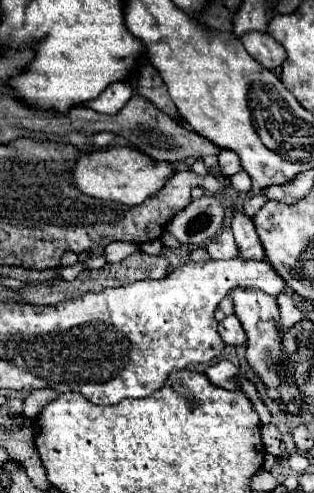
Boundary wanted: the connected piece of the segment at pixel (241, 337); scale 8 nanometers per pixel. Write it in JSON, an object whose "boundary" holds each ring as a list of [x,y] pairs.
{"boundary":[[[229,315],[225,321],[219,323],[219,335],[227,345],[245,345],[245,331],[235,315]]]}

